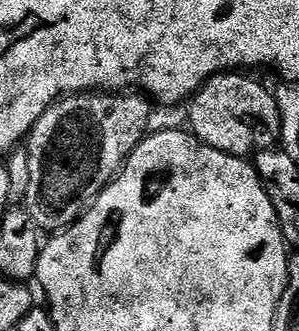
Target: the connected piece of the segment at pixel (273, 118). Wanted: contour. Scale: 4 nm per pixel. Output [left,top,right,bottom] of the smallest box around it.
[188,71,283,158]

